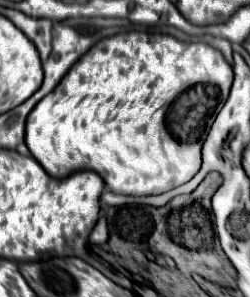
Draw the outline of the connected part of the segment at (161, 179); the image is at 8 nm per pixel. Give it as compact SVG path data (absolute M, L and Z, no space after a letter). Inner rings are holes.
M129 31L129 33L119 33L119 35L113 35L113 37L105 37L101 39L99 43L95 43L75 65L73 69L61 79L61 83L47 95L39 101L39 105L33 107L33 111L29 113L27 117L27 129L25 129L25 143L31 151L31 155L43 165L43 169L51 175L51 177L67 177L79 169L93 169L97 171L103 179L105 179L105 185L113 191L113 193L121 193L121 195L159 195L159 193L165 193L169 189L175 189L183 183L187 183L197 171L199 171L199 165L201 165L201 141L197 141L205 127L211 125L211 119L215 117L217 109L227 101L227 97L219 99L219 93L209 93L209 87L193 87L197 83L203 83L203 85L217 85L221 89L223 95L229 93L231 89L231 83L233 83L233 69L231 65L225 61L225 57L211 45L207 43L185 43L185 41L179 41L171 35L163 35L163 33L145 33L145 31ZM165 113L167 117L189 117L189 141L197 141L197 143L179 143L175 141L167 127L165 127Z

